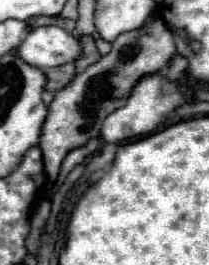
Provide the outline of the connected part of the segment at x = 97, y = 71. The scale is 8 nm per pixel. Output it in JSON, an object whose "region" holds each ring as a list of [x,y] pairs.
{"region":[[[149,19],[143,27],[129,33],[121,33],[113,41],[113,49],[109,55],[101,57],[101,61],[87,67],[67,87],[59,89],[49,105],[49,113],[43,123],[41,141],[39,141],[47,179],[55,181],[63,157],[69,151],[83,147],[89,139],[97,137],[105,117],[125,105],[131,87],[143,75],[159,73],[163,67],[167,67],[169,59],[175,53],[177,53],[175,41],[169,27],[161,19]]]}

